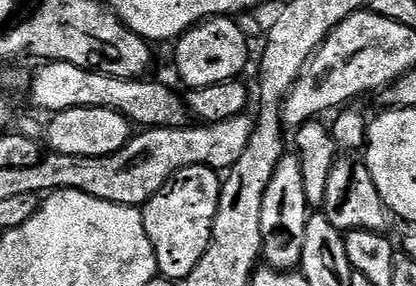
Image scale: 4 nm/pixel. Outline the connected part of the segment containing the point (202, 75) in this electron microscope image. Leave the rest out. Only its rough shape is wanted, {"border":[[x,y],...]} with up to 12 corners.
{"border":[[232,16],[175,39],[188,90],[239,79],[250,43]]}

